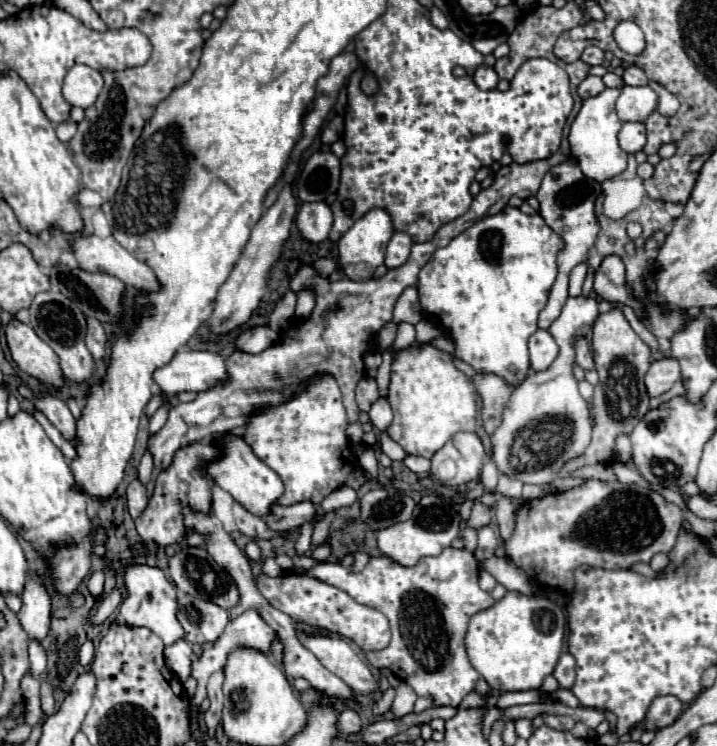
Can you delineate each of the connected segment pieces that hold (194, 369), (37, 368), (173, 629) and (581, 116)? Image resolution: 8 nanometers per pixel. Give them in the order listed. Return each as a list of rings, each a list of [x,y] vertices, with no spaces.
[[[180,350],[170,364],[154,372],[160,390],[176,396],[180,392],[204,392],[228,380],[226,360],[216,352]]]
[[[12,316],[4,332],[12,360],[20,366],[20,370],[38,378],[40,382],[52,384],[54,388],[60,388],[64,384],[64,374],[60,370],[58,356],[34,332],[34,328],[30,328],[30,324],[24,324]]]
[[[130,566],[124,576],[126,582],[126,598],[118,608],[112,624],[134,624],[134,626],[148,626],[156,632],[164,644],[172,644],[178,638],[184,638],[184,630],[176,620],[176,592],[170,586],[166,574],[160,568],[150,566]]]
[[[606,88],[598,96],[588,98],[582,104],[578,116],[574,118],[574,122],[570,126],[568,140],[570,140],[572,158],[580,164],[584,176],[590,178],[590,180],[604,182],[604,180],[614,178],[616,174],[620,174],[620,172],[626,170],[626,152],[620,150],[618,138],[616,138],[616,134],[622,128],[622,122],[618,120],[616,108],[614,108],[618,96],[620,96],[618,88]]]

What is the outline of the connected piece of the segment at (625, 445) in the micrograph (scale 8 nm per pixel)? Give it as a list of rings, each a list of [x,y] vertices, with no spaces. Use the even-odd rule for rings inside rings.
[[[620,436],[618,438],[618,442],[616,442],[616,452],[618,452],[618,458],[622,460],[622,462],[626,462],[626,460],[630,460],[630,440],[628,440],[628,436]]]

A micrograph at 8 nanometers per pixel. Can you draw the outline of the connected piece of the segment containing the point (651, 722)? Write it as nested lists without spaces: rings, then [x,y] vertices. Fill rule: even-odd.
[[[658,696],[652,706],[650,712],[646,716],[646,720],[640,724],[642,728],[664,728],[668,724],[672,724],[684,710],[684,704],[676,698],[676,696]]]

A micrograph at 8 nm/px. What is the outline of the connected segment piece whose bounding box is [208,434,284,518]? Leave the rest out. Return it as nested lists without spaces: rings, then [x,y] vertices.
[[[224,434],[224,436],[218,436],[216,438],[218,444],[222,444],[224,448],[224,456],[216,462],[212,462],[208,466],[208,472],[210,476],[214,478],[214,482],[226,490],[238,504],[242,504],[248,512],[252,512],[254,516],[258,518],[266,518],[270,514],[270,508],[278,504],[278,498],[282,496],[284,492],[284,484],[280,480],[280,476],[268,468],[254,452],[252,448],[238,436],[232,436],[232,434]]]

